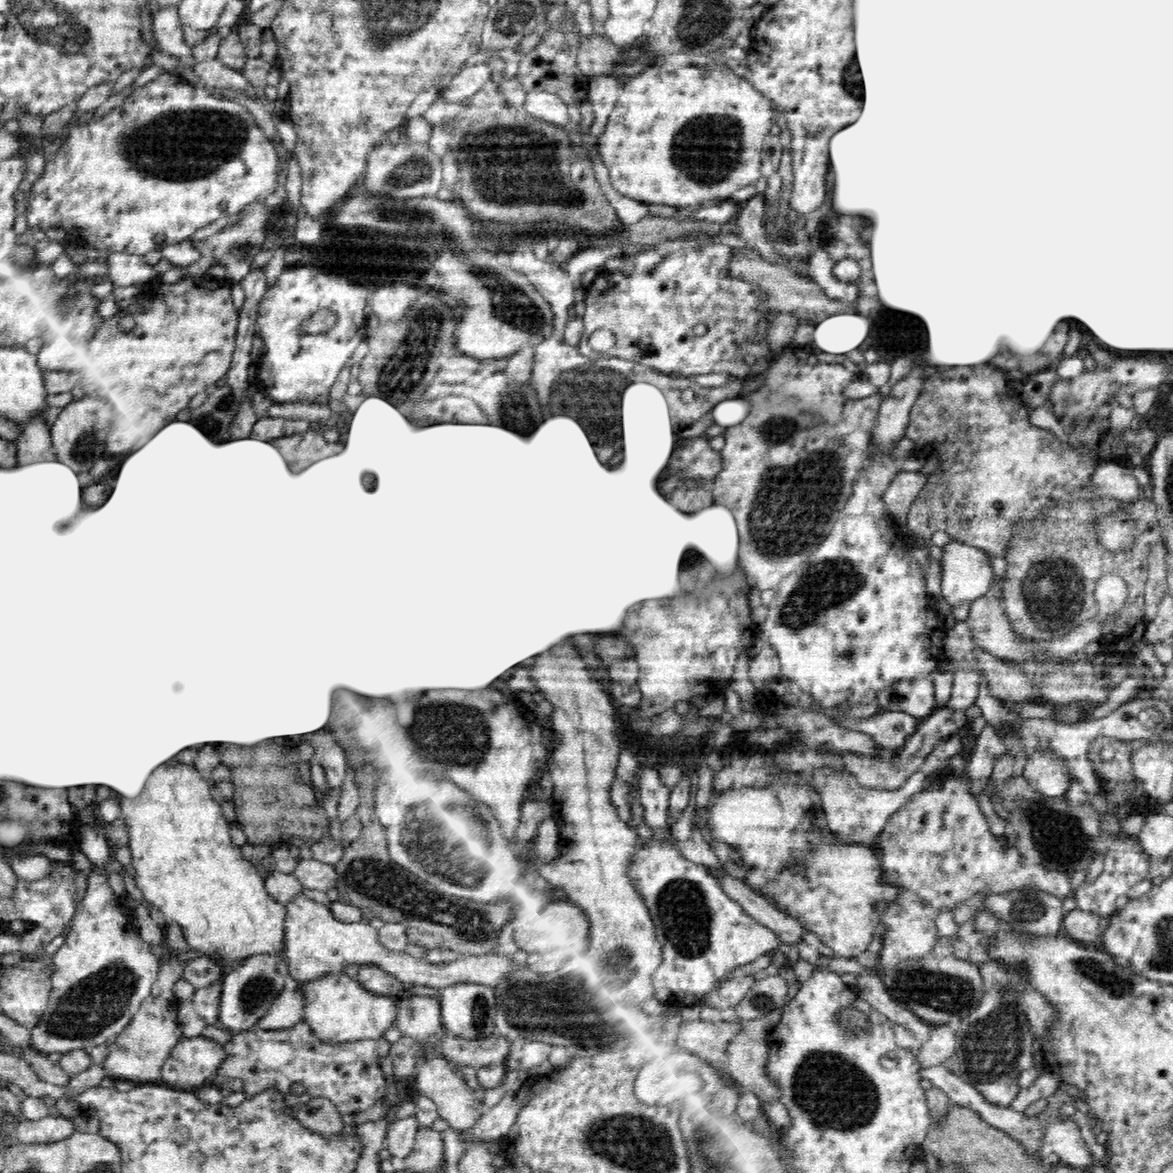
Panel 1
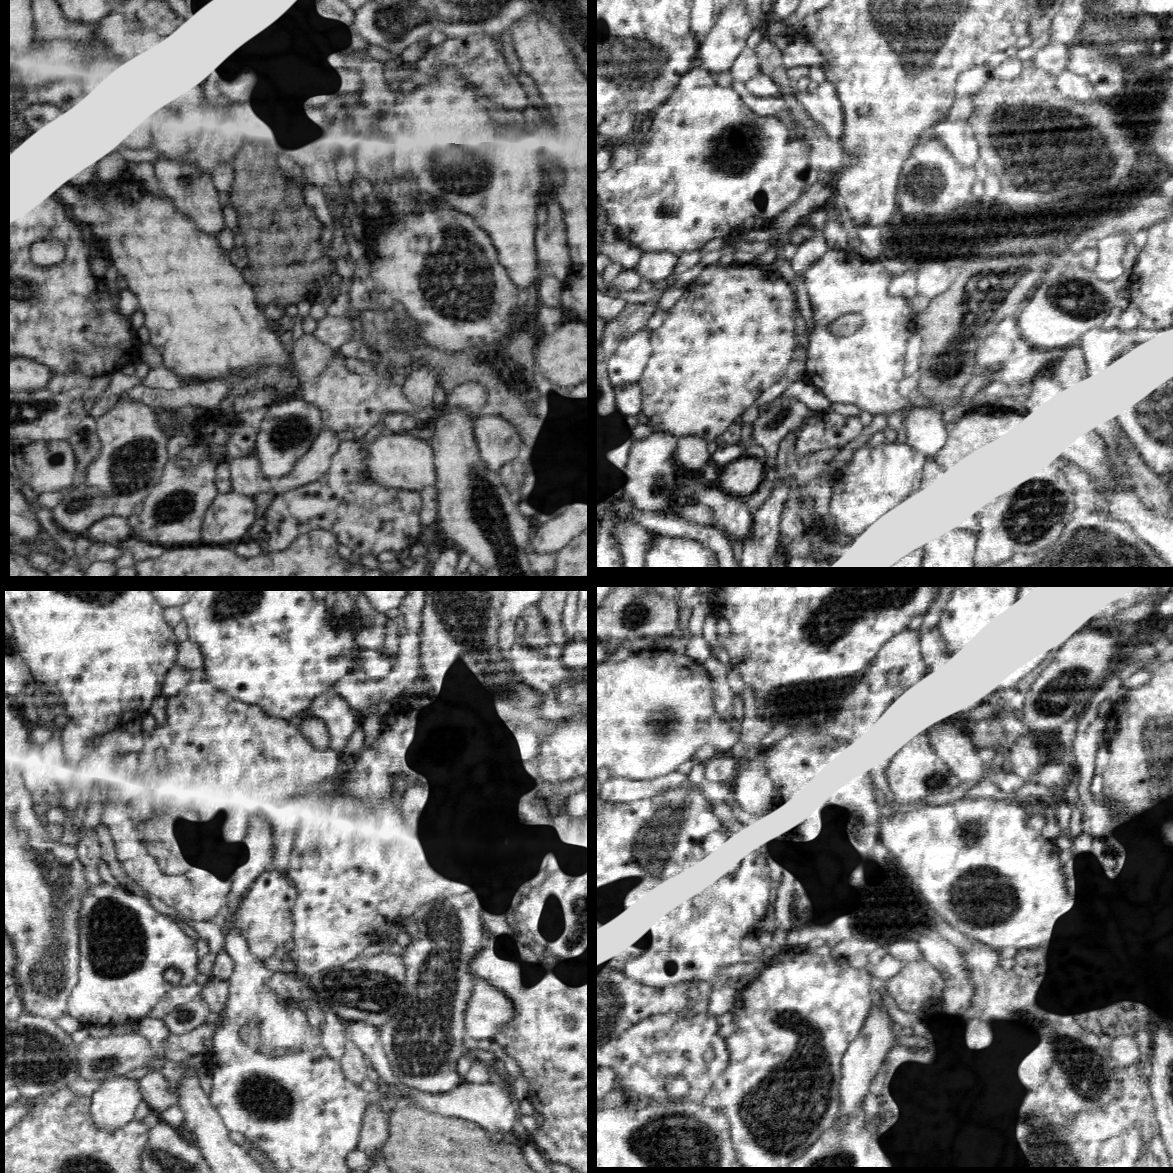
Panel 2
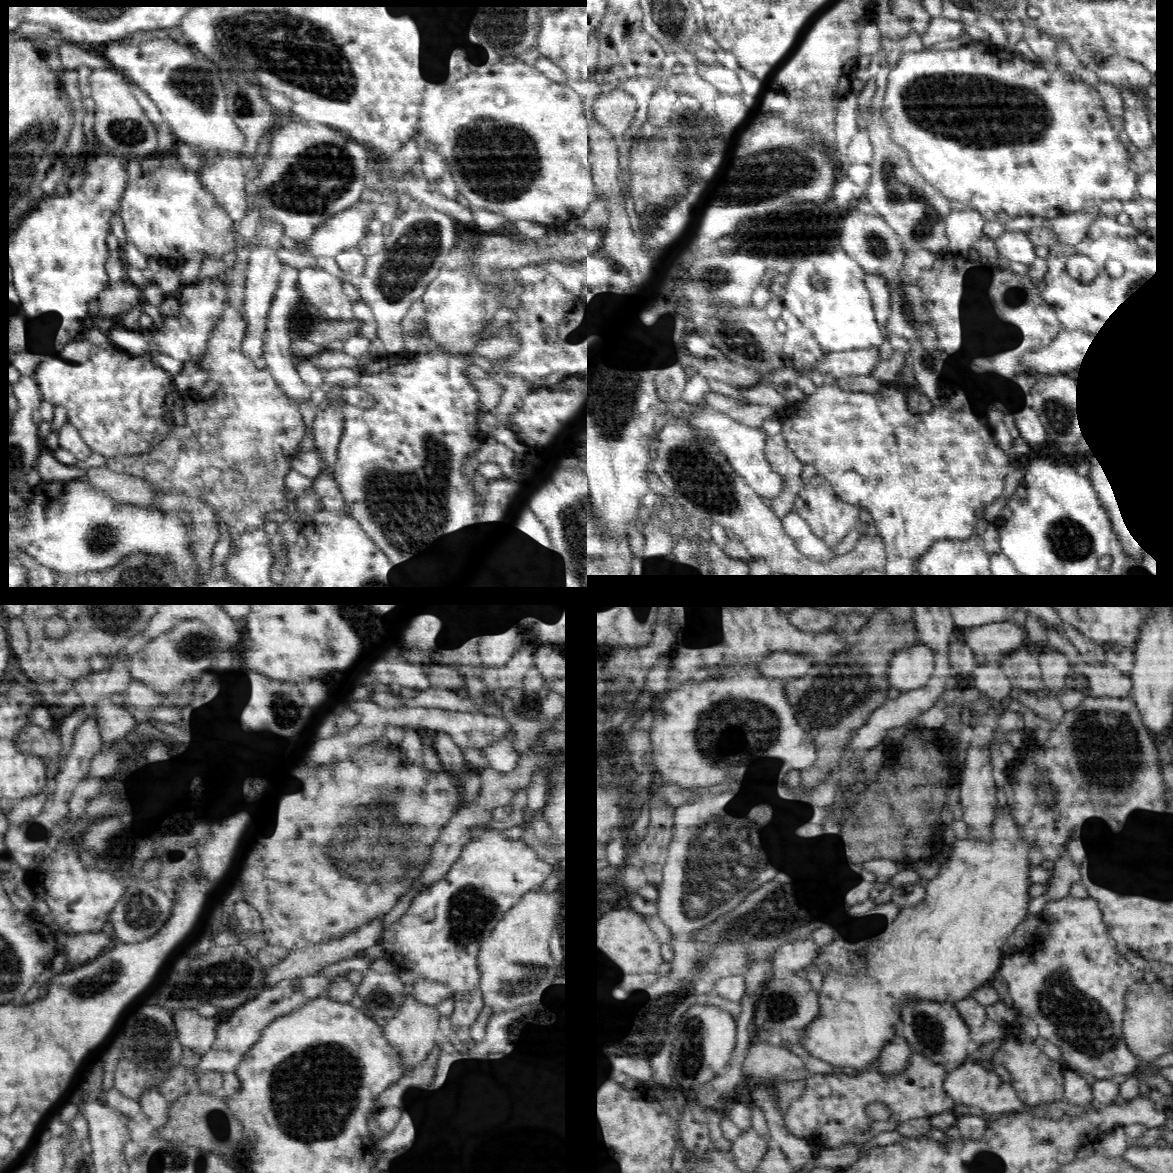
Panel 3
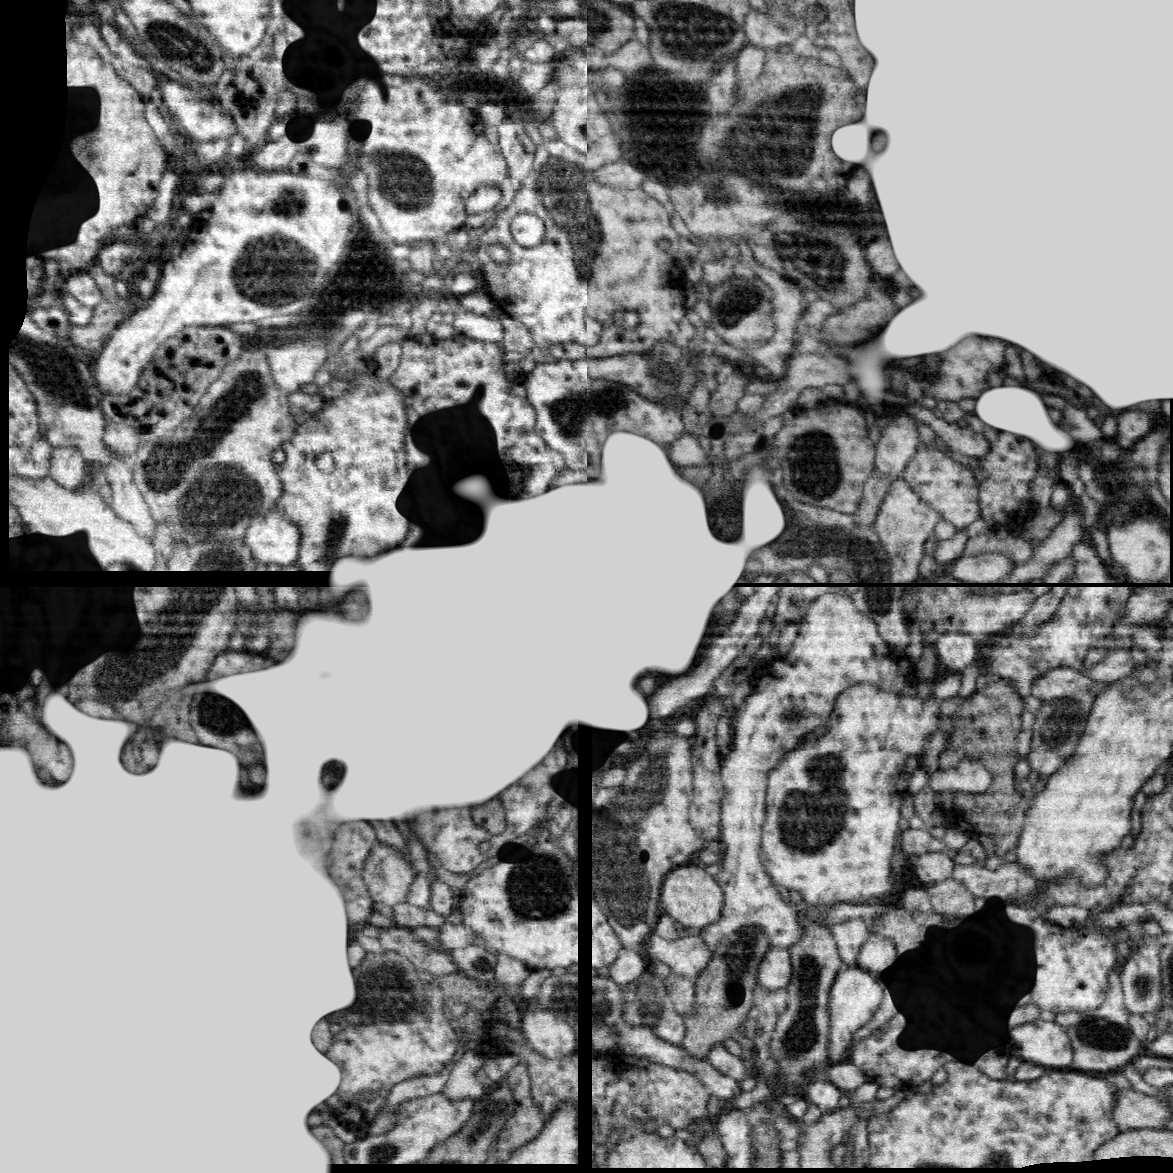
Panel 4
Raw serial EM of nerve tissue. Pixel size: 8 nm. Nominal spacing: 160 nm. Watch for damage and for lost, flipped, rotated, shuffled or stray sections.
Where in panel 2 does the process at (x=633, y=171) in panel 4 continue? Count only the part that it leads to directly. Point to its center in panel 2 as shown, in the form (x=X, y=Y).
(x=613, y=790)

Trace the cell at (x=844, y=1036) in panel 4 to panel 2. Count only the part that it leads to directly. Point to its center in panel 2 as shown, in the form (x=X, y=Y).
(x=401, y=461)

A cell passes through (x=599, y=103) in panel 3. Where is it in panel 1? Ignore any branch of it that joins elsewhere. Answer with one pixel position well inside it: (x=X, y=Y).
(x=544, y=105)

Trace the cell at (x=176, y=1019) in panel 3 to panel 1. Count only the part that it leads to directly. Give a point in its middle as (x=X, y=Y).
(x=940, y=1044)

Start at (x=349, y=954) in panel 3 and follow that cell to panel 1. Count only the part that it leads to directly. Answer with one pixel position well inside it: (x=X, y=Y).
(x=788, y=930)

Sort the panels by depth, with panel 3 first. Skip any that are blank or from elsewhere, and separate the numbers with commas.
3, 1, 2, 4

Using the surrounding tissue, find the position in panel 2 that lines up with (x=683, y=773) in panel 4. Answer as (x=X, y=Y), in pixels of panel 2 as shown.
(x=580, y=232)

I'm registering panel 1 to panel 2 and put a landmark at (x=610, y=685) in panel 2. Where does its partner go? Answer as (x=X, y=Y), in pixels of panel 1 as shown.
(x=655, y=112)

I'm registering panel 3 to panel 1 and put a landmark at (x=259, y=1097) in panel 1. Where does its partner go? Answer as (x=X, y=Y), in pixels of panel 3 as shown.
(x=916, y=1122)

